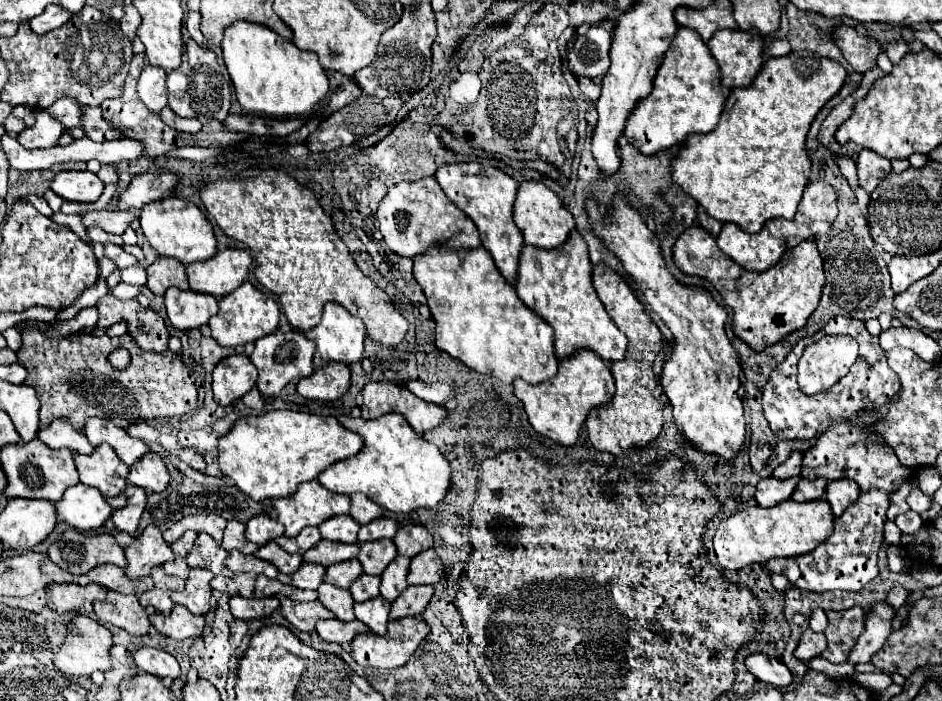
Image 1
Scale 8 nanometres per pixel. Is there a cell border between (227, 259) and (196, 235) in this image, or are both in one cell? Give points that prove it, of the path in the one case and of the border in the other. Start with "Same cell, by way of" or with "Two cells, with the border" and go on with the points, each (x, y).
Two cells, with the border (185, 265), (197, 261), (203, 262), (207, 259), (213, 258), (217, 254), (218, 250)

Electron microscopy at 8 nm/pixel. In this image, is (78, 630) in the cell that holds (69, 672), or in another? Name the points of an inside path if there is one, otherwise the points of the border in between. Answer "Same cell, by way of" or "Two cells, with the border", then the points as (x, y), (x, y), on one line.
Same cell, by way of (87, 636)

